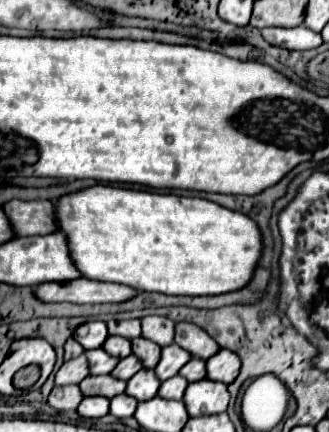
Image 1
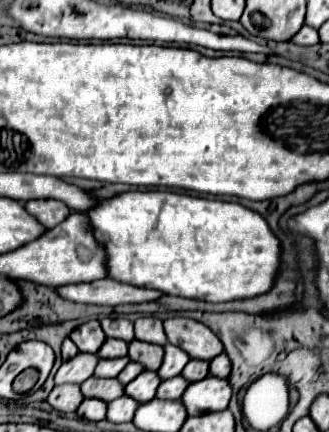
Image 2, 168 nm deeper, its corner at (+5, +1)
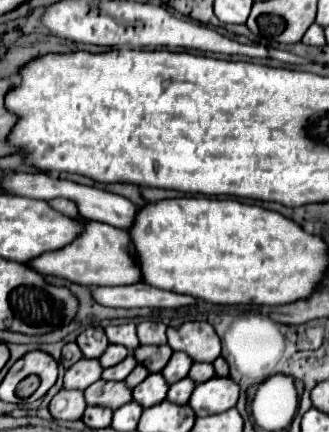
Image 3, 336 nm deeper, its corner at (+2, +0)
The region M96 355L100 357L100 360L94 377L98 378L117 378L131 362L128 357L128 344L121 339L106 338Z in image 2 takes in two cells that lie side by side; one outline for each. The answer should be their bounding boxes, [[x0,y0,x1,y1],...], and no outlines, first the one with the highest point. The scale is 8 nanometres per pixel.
[[98,338,128,359],[94,356,131,378]]

